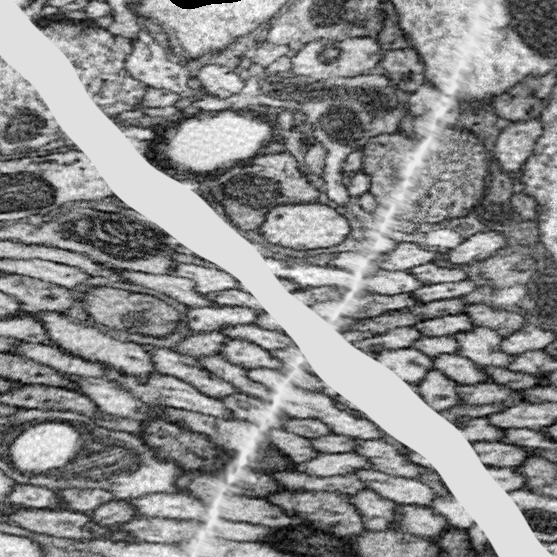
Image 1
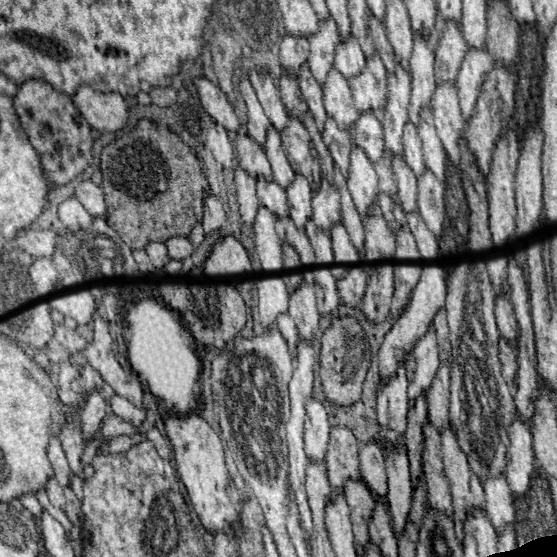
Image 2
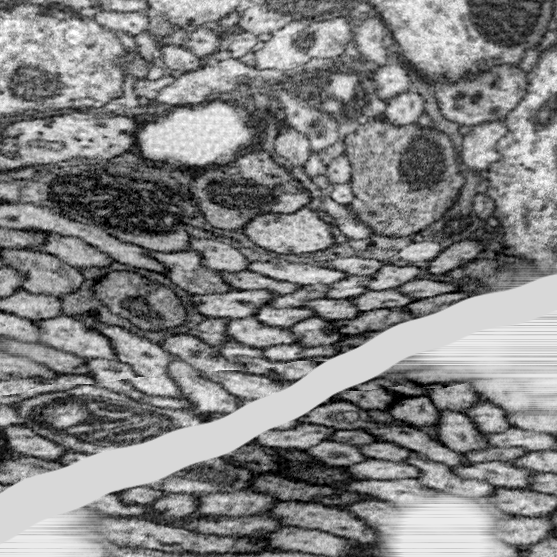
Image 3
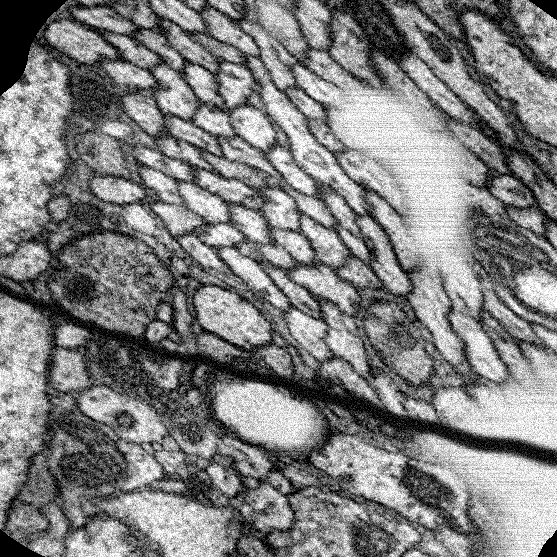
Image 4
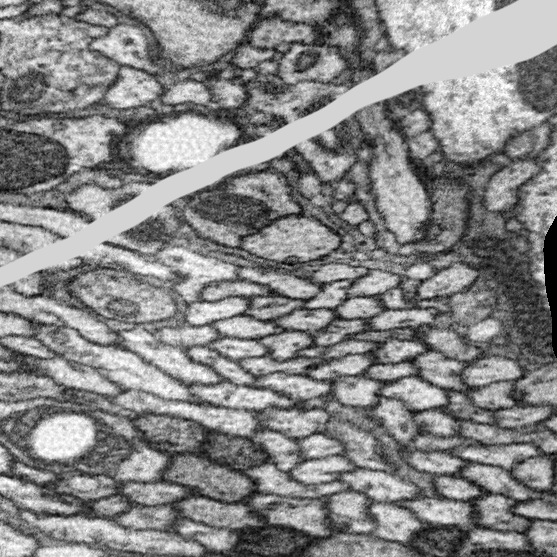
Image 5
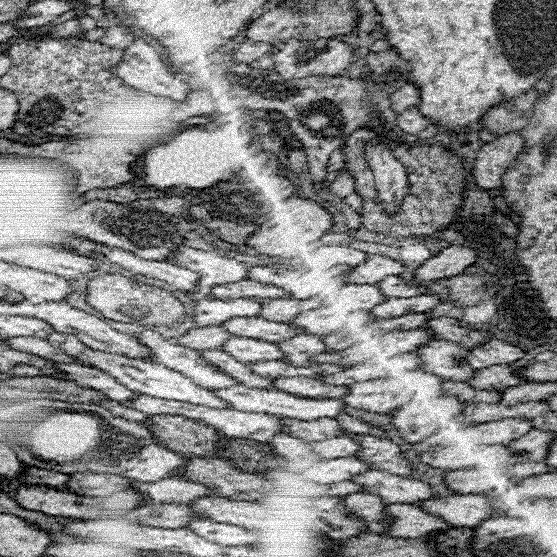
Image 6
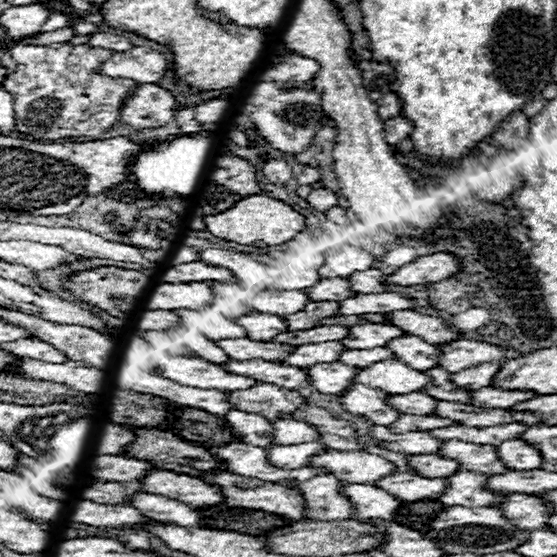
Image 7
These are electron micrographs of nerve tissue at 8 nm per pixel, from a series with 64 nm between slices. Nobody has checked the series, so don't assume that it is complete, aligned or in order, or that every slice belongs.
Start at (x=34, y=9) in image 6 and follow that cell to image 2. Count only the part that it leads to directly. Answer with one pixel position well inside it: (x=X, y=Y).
(x=58, y=545)

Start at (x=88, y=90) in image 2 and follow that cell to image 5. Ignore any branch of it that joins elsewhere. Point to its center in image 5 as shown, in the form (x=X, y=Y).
(x=501, y=194)

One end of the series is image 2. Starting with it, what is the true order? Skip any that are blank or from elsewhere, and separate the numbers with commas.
2, 3, 4, 1, 6, 5, 7

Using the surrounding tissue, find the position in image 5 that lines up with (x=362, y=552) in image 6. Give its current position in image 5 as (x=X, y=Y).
(x=360, y=552)

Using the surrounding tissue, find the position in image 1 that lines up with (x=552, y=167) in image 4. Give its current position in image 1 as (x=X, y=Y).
(x=103, y=556)

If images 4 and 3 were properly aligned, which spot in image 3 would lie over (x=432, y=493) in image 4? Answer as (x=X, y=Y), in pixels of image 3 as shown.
(x=2, y=150)

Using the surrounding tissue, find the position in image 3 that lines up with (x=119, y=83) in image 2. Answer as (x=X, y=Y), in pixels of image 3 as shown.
(x=503, y=163)

